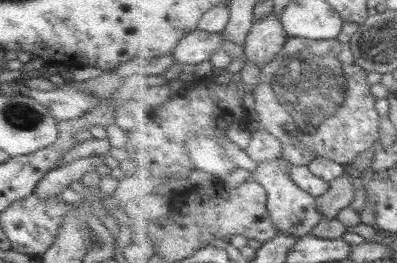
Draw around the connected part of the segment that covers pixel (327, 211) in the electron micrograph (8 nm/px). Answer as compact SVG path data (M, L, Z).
M348 173L331 182L331 189L317 197L318 210L326 219L338 219L339 214L356 200L356 186Z

